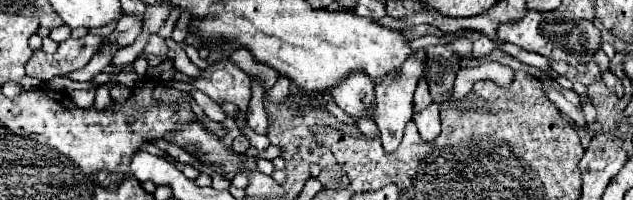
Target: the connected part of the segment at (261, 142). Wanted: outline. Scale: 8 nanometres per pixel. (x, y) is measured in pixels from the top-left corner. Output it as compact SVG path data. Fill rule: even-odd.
M245 127L245 131L243 131L247 137L249 137L249 141L251 141L251 145L255 147L255 149L259 149L259 151L265 151L271 143L269 143L269 139L267 139L267 135L257 135L257 133L253 133L249 127Z

